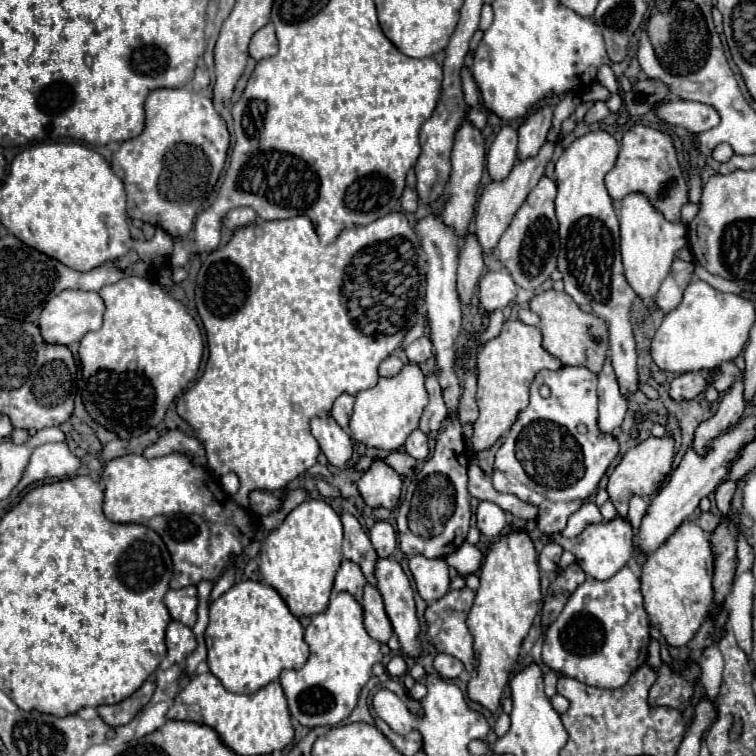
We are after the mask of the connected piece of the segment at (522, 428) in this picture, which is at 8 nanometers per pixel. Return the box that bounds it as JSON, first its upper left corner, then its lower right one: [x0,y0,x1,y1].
[494,366,618,536]

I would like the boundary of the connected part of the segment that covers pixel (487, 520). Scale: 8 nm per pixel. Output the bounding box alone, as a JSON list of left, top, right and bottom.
[476,502,508,538]

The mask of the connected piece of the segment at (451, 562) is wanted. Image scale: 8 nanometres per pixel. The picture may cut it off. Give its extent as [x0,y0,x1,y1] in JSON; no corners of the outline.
[446,542,482,576]

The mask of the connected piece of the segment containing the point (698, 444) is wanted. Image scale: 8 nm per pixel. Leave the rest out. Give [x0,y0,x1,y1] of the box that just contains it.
[694,376,746,454]

